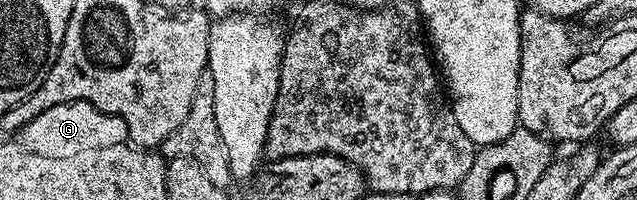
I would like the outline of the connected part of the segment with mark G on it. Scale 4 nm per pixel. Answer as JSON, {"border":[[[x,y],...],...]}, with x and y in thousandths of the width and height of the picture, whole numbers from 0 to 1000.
{"border":[[[118,500],[86,520],[86,540],[74,540],[74,560],[61,560],[55,600],[31,635],[30,725],[41,770],[68,780],[72,800],[89,800],[105,775],[129,775],[132,760],[157,745],[195,745],[206,715],[199,620],[187,580],[163,570],[141,510]]]}

